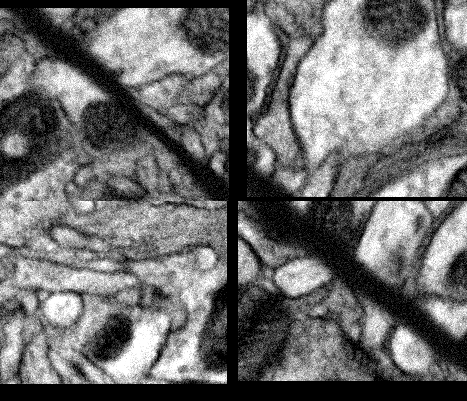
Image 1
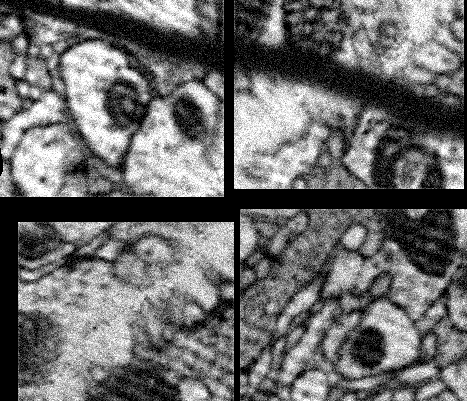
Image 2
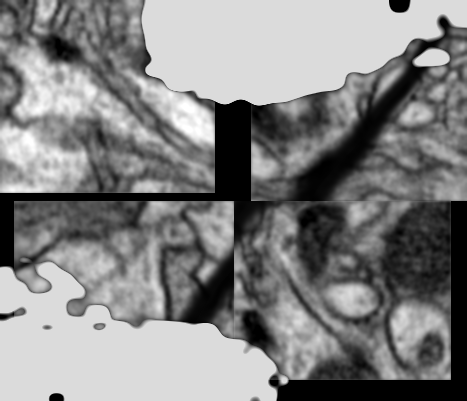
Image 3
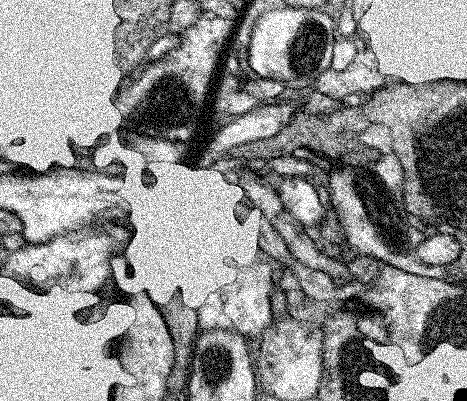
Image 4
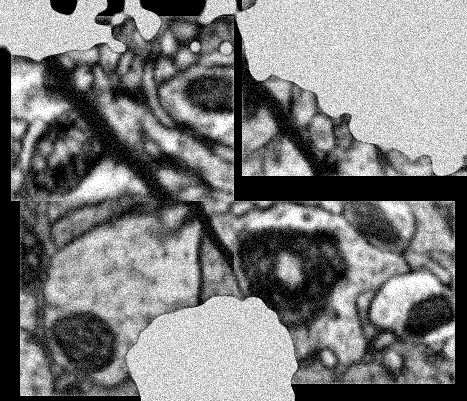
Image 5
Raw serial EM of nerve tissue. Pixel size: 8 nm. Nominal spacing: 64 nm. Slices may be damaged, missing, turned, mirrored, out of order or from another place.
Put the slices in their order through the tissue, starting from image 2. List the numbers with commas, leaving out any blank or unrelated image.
2, 1, 5, 3, 4

